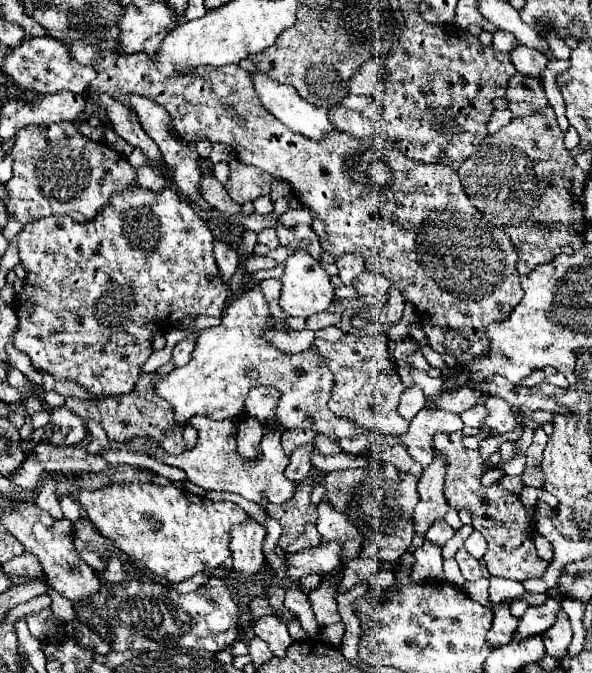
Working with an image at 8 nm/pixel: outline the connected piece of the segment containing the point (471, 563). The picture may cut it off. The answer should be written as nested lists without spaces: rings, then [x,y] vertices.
[[[460,548],[456,552],[456,562],[458,562],[458,566],[460,566],[460,570],[462,570],[462,574],[464,574],[466,580],[478,580],[478,578],[482,578],[482,570],[480,570],[478,560],[470,558],[470,554],[466,554],[464,548]]]

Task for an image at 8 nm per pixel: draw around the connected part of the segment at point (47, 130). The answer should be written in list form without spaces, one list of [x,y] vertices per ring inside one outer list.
[[[70,122],[18,130],[10,156],[14,158],[14,178],[6,184],[10,192],[6,208],[10,216],[24,224],[62,214],[76,222],[86,222],[98,214],[114,190],[134,186],[136,174],[128,160],[106,142],[84,138]]]

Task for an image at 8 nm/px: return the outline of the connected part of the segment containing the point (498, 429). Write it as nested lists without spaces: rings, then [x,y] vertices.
[[[488,396],[484,404],[486,404],[486,408],[490,410],[490,414],[488,414],[482,430],[492,430],[494,436],[496,436],[496,434],[512,432],[512,430],[518,426],[518,422],[514,420],[514,416],[512,416],[512,412],[510,412],[508,402],[504,402],[502,398],[498,398],[498,396]]]

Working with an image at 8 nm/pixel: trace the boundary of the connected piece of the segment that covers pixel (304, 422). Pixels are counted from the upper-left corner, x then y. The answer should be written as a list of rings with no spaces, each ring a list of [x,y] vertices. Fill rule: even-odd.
[[[254,286],[252,290],[246,290],[246,292],[238,294],[238,298],[230,300],[228,308],[222,314],[222,322],[218,326],[200,332],[190,362],[182,368],[174,368],[164,380],[158,382],[158,388],[156,388],[158,396],[164,398],[174,408],[176,424],[186,426],[192,416],[208,416],[212,420],[230,420],[244,412],[244,400],[246,400],[246,394],[250,388],[254,388],[258,384],[270,384],[282,392],[278,408],[276,408],[276,418],[280,420],[280,424],[284,428],[310,428],[314,432],[326,434],[332,440],[352,438],[360,432],[368,432],[368,430],[362,430],[360,426],[354,426],[354,422],[350,422],[346,418],[336,418],[328,410],[330,384],[334,380],[332,380],[332,374],[326,370],[326,366],[322,366],[322,356],[316,350],[310,348],[300,354],[286,354],[286,352],[270,346],[262,338],[262,332],[266,330],[266,324],[268,324],[268,316],[270,316],[270,310],[260,292],[260,286]]]

